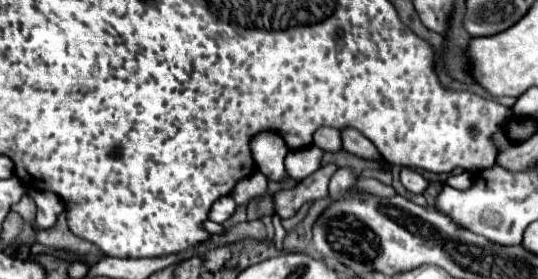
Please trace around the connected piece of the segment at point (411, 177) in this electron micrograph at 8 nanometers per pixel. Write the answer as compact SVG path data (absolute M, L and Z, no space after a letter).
M401 172L401 182L413 194L421 194L425 190L425 186L427 186L427 182L417 172Z

